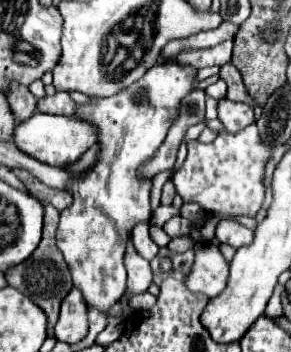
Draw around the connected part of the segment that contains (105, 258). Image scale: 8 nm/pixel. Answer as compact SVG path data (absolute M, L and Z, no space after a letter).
M168 59L154 65L128 89L106 99L92 97L88 105L78 105L76 117L92 121L98 127L102 153L100 165L86 171L84 181L72 185L70 193L74 195L74 203L60 213L56 241L72 273L74 287L80 289L88 309L94 307L108 313L108 309L124 295L124 251L130 229L138 221L150 219L150 181L140 181L136 169L162 145L170 125L178 117L180 101L194 89L194 85L196 69Z

